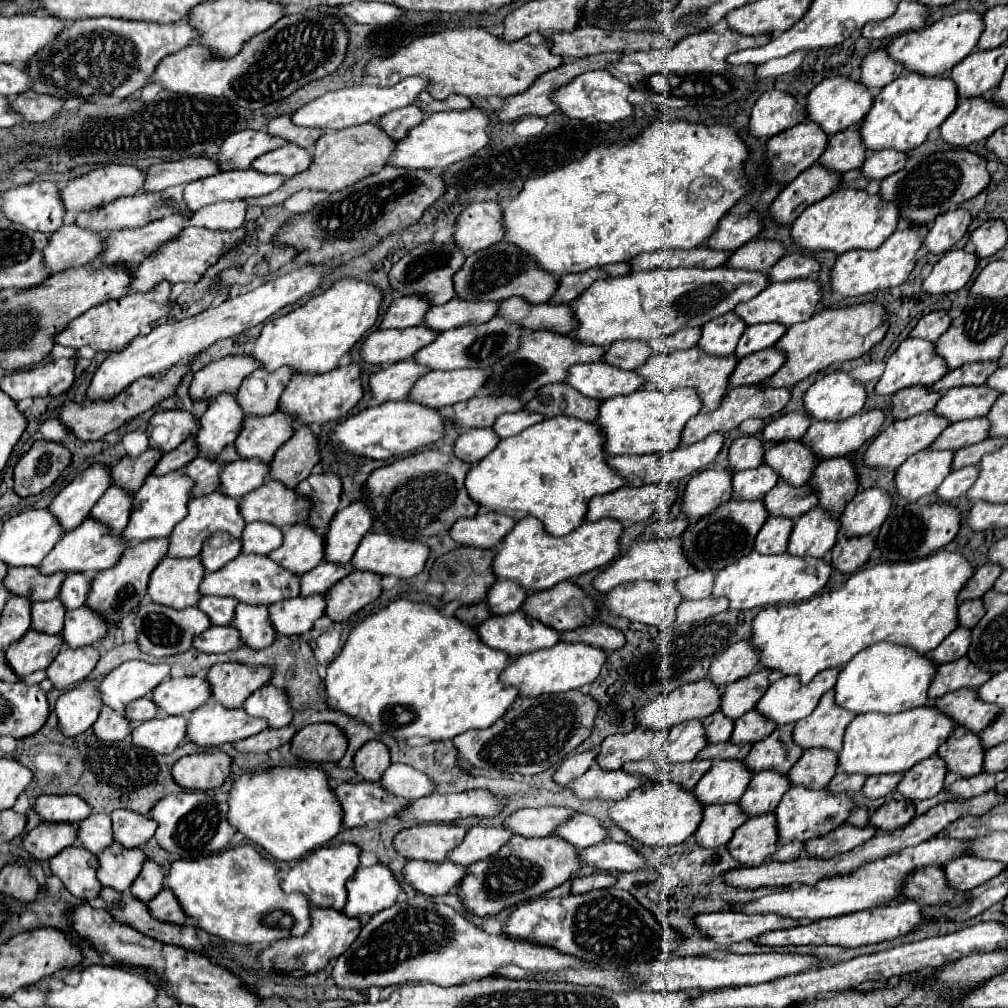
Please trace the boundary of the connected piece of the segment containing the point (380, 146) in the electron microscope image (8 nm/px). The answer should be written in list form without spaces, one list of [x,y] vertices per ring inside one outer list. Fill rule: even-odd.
[[[360,124],[358,128],[344,128],[342,132],[322,132],[322,136],[314,144],[312,164],[308,170],[284,180],[284,184],[266,196],[260,198],[246,198],[248,206],[276,206],[282,204],[286,198],[300,190],[324,190],[324,192],[338,192],[354,180],[362,180],[370,172],[380,170],[386,166],[386,156],[390,156],[390,148],[394,148],[394,140],[390,140],[376,124]]]

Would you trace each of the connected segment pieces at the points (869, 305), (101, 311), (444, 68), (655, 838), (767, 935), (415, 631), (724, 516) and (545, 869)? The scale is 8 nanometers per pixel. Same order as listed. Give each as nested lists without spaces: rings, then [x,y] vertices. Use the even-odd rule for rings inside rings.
[[[862,302],[844,308],[824,308],[816,312],[812,318],[792,324],[786,330],[786,334],[776,342],[776,348],[784,350],[788,360],[782,366],[782,370],[768,380],[768,386],[790,388],[796,382],[804,380],[806,376],[816,374],[834,362],[846,362],[858,358],[870,352],[870,348],[884,338],[886,330],[888,330],[888,312],[876,302]]]
[[[162,282],[156,284],[150,292],[130,292],[118,300],[104,302],[96,308],[90,308],[82,316],[74,318],[62,332],[54,336],[54,344],[68,346],[74,350],[90,346],[94,350],[114,352],[126,346],[132,338],[136,338],[148,324],[154,324],[158,318],[164,318],[172,310],[172,304],[168,304],[168,300],[170,300],[170,284]]]
[[[456,28],[416,38],[412,44],[398,48],[392,56],[372,58],[364,68],[364,76],[374,78],[378,86],[394,86],[402,78],[420,76],[428,80],[426,92],[436,100],[446,100],[452,94],[468,98],[506,98],[524,92],[534,76],[558,68],[558,64],[562,64],[562,58],[550,52],[542,34],[534,32],[514,44],[506,44],[484,28]]]
[[[648,782],[634,792],[630,792],[624,800],[614,802],[614,808],[610,808],[610,818],[624,828],[632,838],[646,846],[674,846],[684,842],[688,836],[696,832],[696,828],[702,822],[704,806],[696,800],[694,792],[682,788],[678,782],[660,782],[660,788],[656,782]]]
[[[906,900],[902,904],[892,904],[886,908],[870,908],[870,910],[860,910],[836,918],[824,918],[824,920],[814,920],[808,924],[800,924],[794,928],[778,928],[760,934],[754,944],[758,946],[842,946],[842,948],[856,948],[864,944],[876,944],[884,940],[892,940],[898,936],[904,936],[912,930],[916,930],[922,924],[922,910],[920,904],[914,900]]]
[[[400,598],[400,600],[394,600],[390,602],[386,608],[378,610],[376,614],[368,616],[366,620],[362,620],[348,636],[342,652],[334,658],[334,662],[328,666],[328,676],[326,676],[326,698],[334,700],[338,710],[348,714],[348,716],[358,716],[362,714],[366,724],[372,724],[374,730],[380,730],[380,732],[388,732],[390,736],[394,738],[412,738],[412,736],[426,736],[430,740],[450,740],[466,730],[472,730],[472,728],[488,728],[494,724],[494,720],[500,720],[506,710],[510,708],[510,704],[516,700],[518,696],[518,688],[510,688],[510,686],[504,686],[500,682],[500,672],[508,666],[510,662],[510,656],[506,652],[500,652],[500,650],[494,650],[486,644],[482,644],[482,640],[478,638],[478,632],[476,628],[470,628],[468,624],[464,624],[462,620],[458,620],[456,616],[444,616],[438,612],[436,606],[432,604],[426,604],[426,602],[412,602],[412,600],[406,600],[406,598]]]
[[[728,500],[726,504],[718,506],[712,514],[692,522],[684,532],[684,554],[688,560],[698,568],[722,570],[734,564],[738,558],[750,554],[754,550],[756,534],[760,532],[762,524],[768,518],[768,510],[764,508],[762,500]]]
[[[514,836],[510,844],[504,844],[498,850],[498,858],[484,858],[476,864],[468,866],[468,876],[458,888],[458,896],[462,898],[466,910],[488,916],[498,914],[506,908],[518,906],[530,898],[538,898],[544,892],[564,884],[566,880],[574,878],[576,872],[582,868],[578,850],[562,840],[560,836],[546,836],[546,838],[524,838]]]

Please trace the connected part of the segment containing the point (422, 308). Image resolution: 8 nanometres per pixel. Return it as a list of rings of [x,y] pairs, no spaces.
[[[402,296],[394,300],[384,314],[384,320],[380,328],[408,328],[408,326],[420,326],[424,322],[426,312],[430,310],[430,304],[422,296]]]

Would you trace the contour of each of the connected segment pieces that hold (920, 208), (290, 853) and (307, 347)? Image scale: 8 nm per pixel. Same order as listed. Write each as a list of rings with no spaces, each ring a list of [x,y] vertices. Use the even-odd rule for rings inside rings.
[[[964,148],[938,150],[926,156],[922,162],[910,160],[906,168],[882,180],[880,196],[894,202],[900,208],[902,218],[914,220],[918,226],[930,224],[938,214],[958,208],[962,202],[978,196],[990,184],[990,172],[986,158]]]
[[[292,766],[292,768],[270,768],[262,772],[246,772],[234,782],[228,804],[230,804],[228,820],[234,824],[234,828],[242,832],[248,840],[260,844],[276,860],[298,860],[304,854],[324,846],[342,828],[342,806],[332,786],[328,784],[328,774],[314,766],[306,766],[306,768]]]
[[[340,278],[322,294],[310,298],[302,308],[266,322],[252,354],[270,372],[284,364],[306,374],[330,372],[340,364],[342,356],[376,326],[382,300],[384,294],[374,284],[356,278]]]

